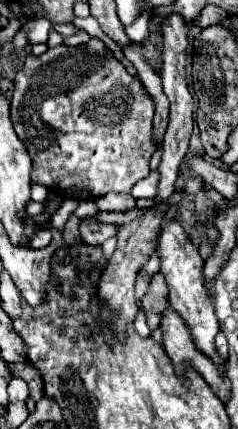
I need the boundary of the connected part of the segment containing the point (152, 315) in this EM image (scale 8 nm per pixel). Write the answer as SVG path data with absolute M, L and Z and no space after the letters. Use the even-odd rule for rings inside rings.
M156 273L152 277L150 289L144 295L144 299L140 301L140 305L146 311L148 327L156 329L160 325L160 315L164 313L164 307L168 307L168 285L164 285L164 275Z

